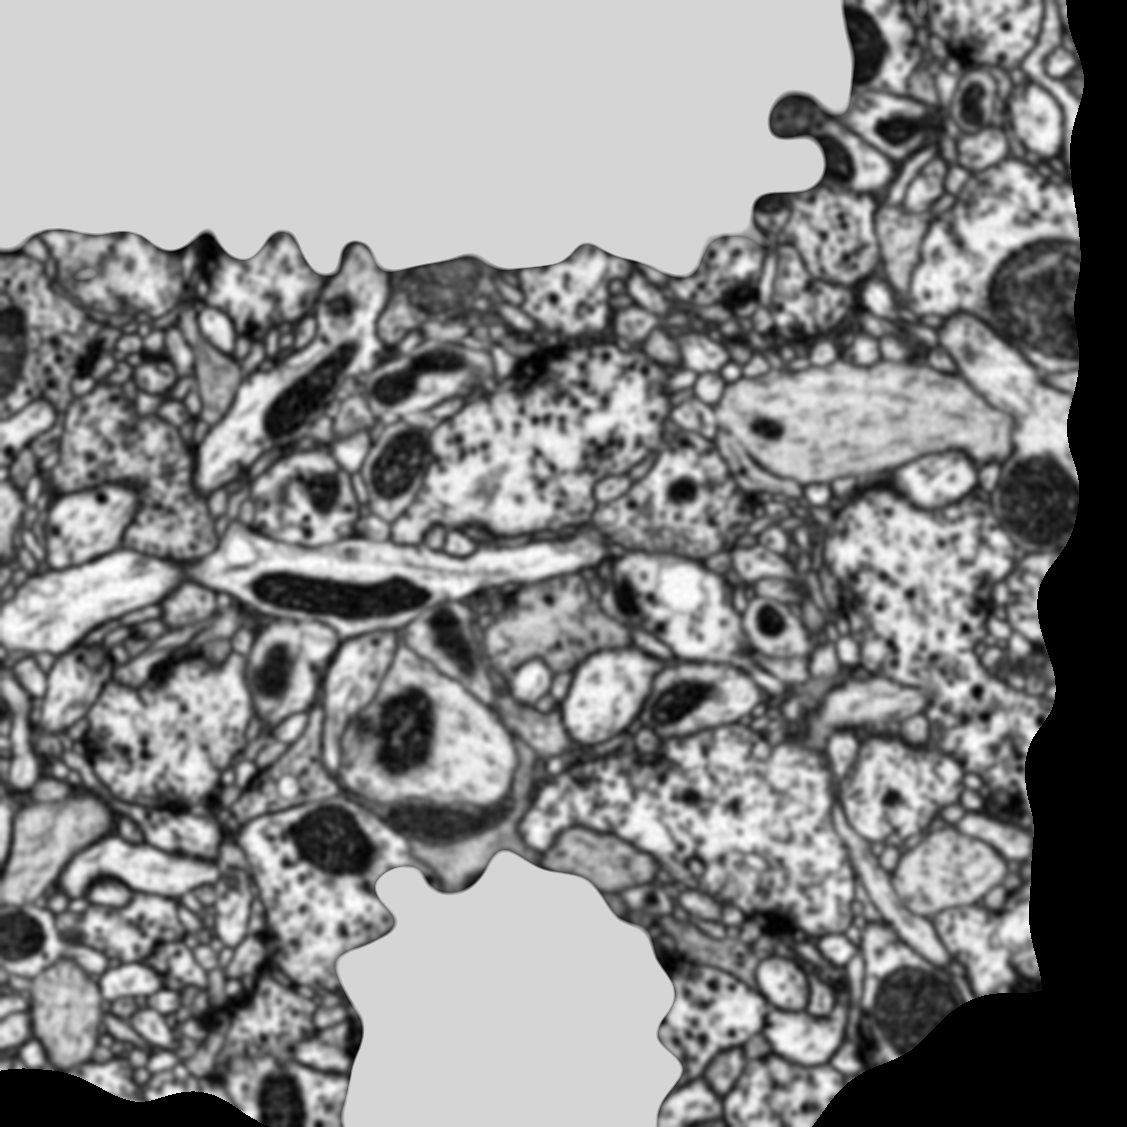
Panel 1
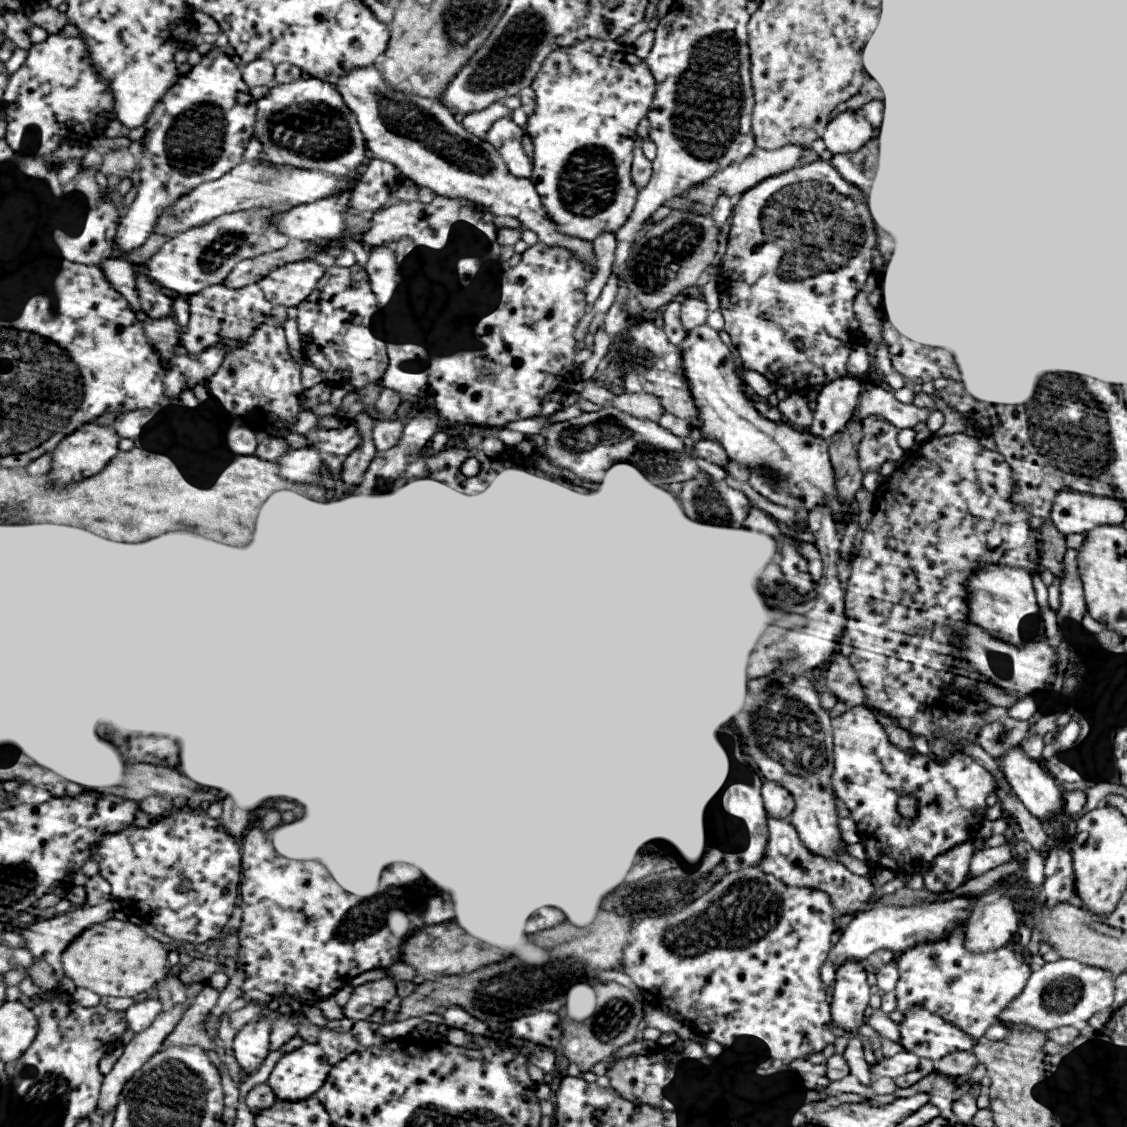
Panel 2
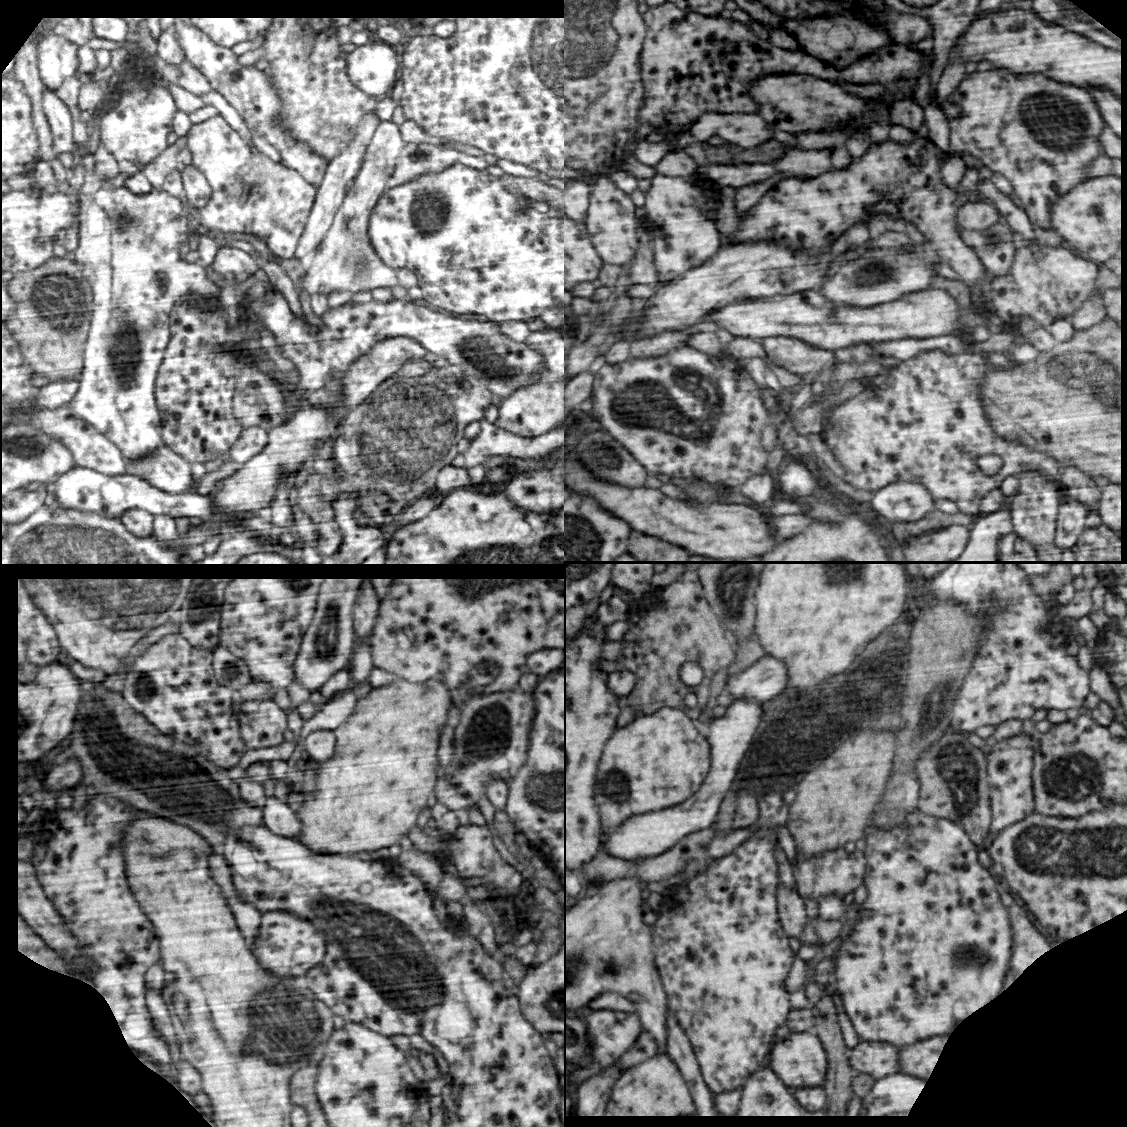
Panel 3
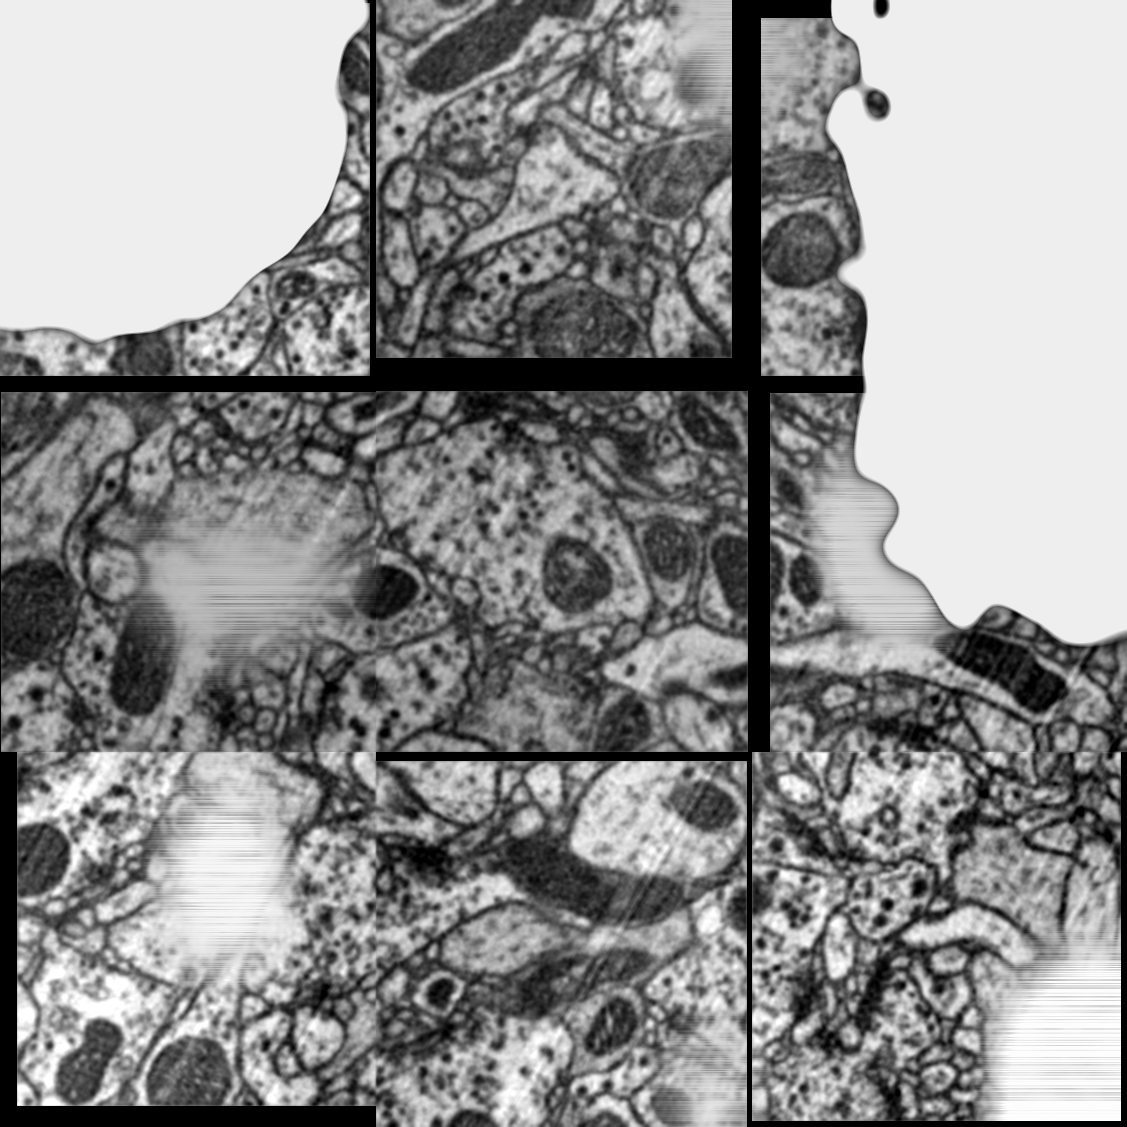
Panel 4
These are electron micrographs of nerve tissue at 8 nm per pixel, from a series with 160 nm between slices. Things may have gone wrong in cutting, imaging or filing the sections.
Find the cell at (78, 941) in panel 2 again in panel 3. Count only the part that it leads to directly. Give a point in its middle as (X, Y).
(652, 1109)

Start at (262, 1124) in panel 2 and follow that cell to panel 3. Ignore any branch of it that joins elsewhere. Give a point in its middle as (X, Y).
(770, 1110)

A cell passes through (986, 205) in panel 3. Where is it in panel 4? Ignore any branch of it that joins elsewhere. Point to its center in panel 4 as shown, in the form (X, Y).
(1007, 671)

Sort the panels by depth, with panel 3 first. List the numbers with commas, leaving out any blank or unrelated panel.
3, 4, 1, 2

